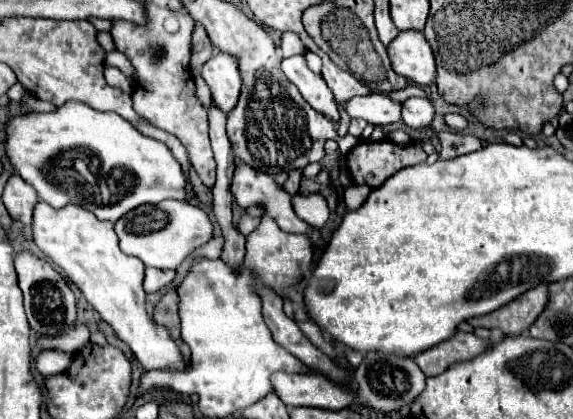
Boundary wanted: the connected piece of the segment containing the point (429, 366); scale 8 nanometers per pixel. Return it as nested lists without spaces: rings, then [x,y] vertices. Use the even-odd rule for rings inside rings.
[[[457,330],[449,340],[443,340],[441,344],[437,344],[437,348],[427,348],[425,352],[419,352],[419,356],[413,356],[413,360],[419,364],[425,376],[437,376],[451,364],[477,356],[487,346],[489,340],[479,340],[475,334]]]

